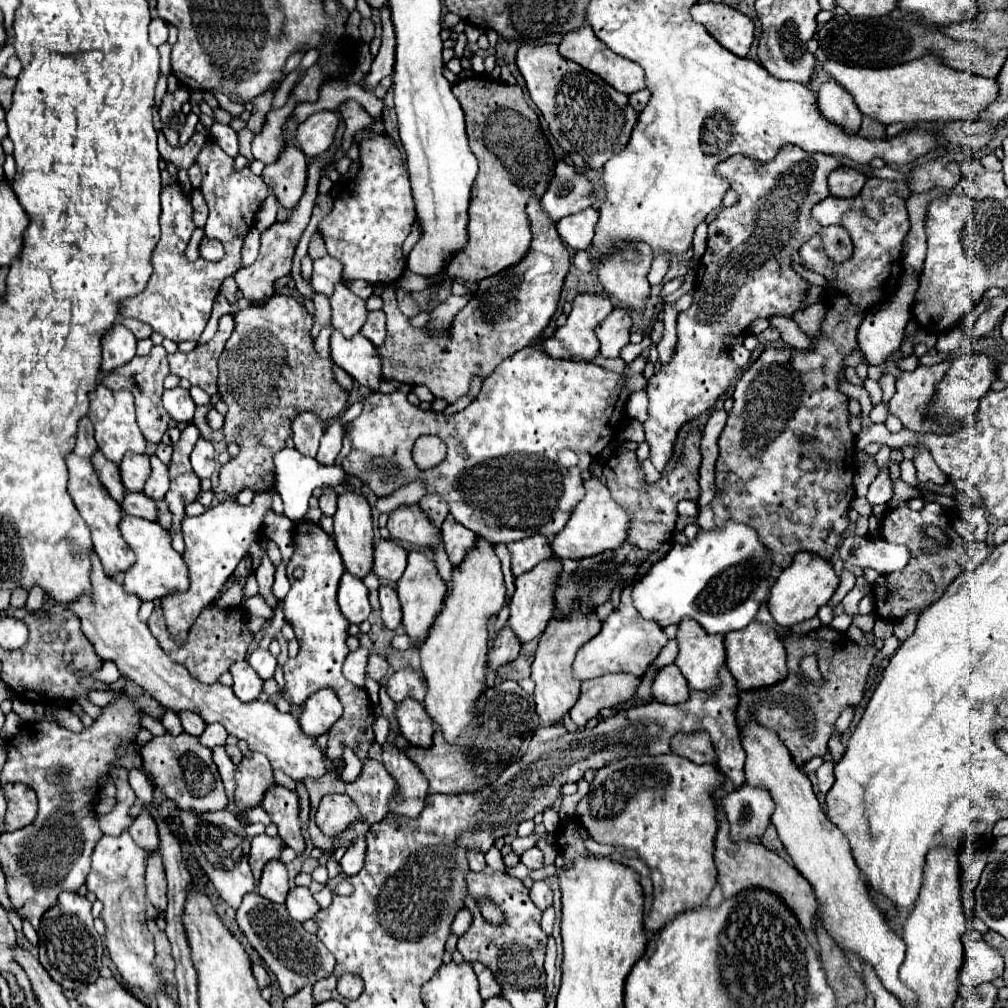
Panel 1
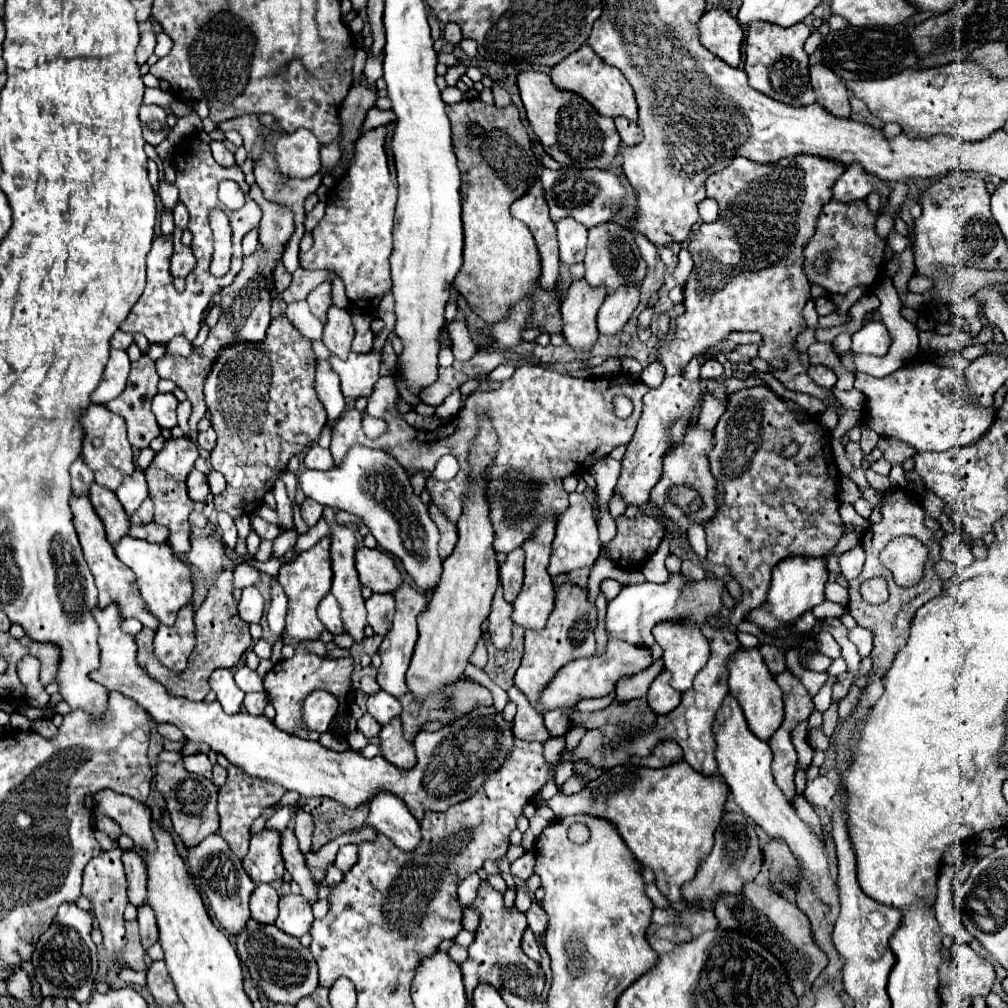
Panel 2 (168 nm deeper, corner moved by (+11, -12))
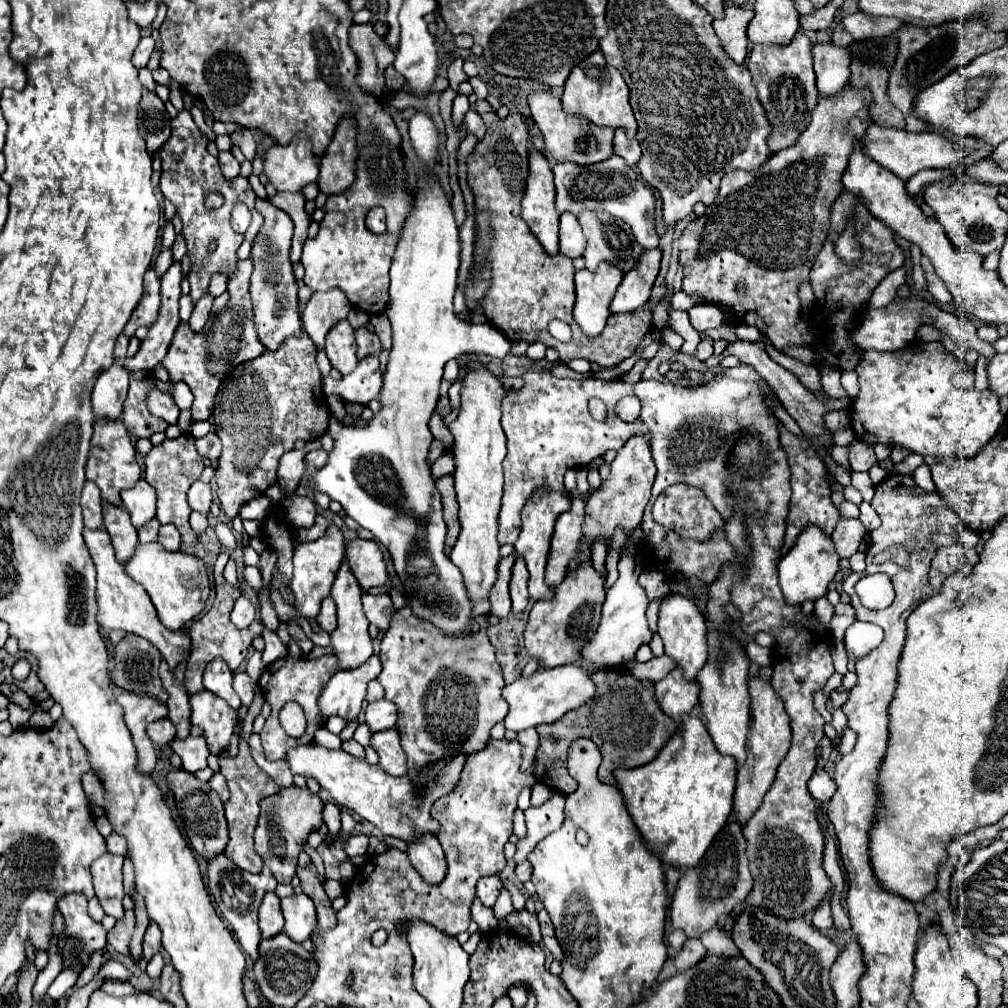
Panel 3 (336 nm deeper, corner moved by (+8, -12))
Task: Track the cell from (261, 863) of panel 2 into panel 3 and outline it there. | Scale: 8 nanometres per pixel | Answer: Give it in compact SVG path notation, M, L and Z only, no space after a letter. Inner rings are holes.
M296 784L260 800L260 818L254 832L254 848L262 856L264 866L270 868L280 884L290 884L292 876L296 874L296 860L302 846L306 844L310 832L322 826L322 808L324 804L318 794L312 794L308 788L300 788Z

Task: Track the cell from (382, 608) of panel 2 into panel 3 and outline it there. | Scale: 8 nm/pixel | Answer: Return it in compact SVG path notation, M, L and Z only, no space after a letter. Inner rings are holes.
M362 594L362 606L364 614L380 630L386 630L390 626L390 618L394 616L394 606L388 594Z

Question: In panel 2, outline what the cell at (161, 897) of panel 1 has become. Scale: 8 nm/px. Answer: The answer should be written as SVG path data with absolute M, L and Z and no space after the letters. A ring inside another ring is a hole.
M143 904L143 906L137 908L137 922L139 922L139 932L141 932L141 938L143 938L143 946L149 948L151 944L157 942L157 936L159 936L155 912L151 910L149 904Z

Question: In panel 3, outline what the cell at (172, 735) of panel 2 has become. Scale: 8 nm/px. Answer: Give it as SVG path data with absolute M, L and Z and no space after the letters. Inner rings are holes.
M164 718L146 726L146 734L156 746L166 746L176 736L176 730L174 730L174 724L168 718Z

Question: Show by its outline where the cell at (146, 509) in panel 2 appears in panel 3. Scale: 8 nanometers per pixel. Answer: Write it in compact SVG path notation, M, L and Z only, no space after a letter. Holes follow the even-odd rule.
M152 518L148 524L144 524L142 528L138 528L138 534L140 534L140 544L146 544L146 542L156 542L158 540L158 528L160 528L160 522L156 518Z

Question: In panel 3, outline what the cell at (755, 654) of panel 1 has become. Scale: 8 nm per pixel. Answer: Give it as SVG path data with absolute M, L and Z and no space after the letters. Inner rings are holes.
M750 678L750 696L752 696L750 730L748 730L748 742L746 742L748 758L738 772L738 784L734 794L734 822L738 822L740 826L744 826L762 804L764 794L770 790L776 778L776 768L780 766L782 758L786 758L790 740L792 740L790 718L784 712L782 700L776 696L774 688L760 678Z

